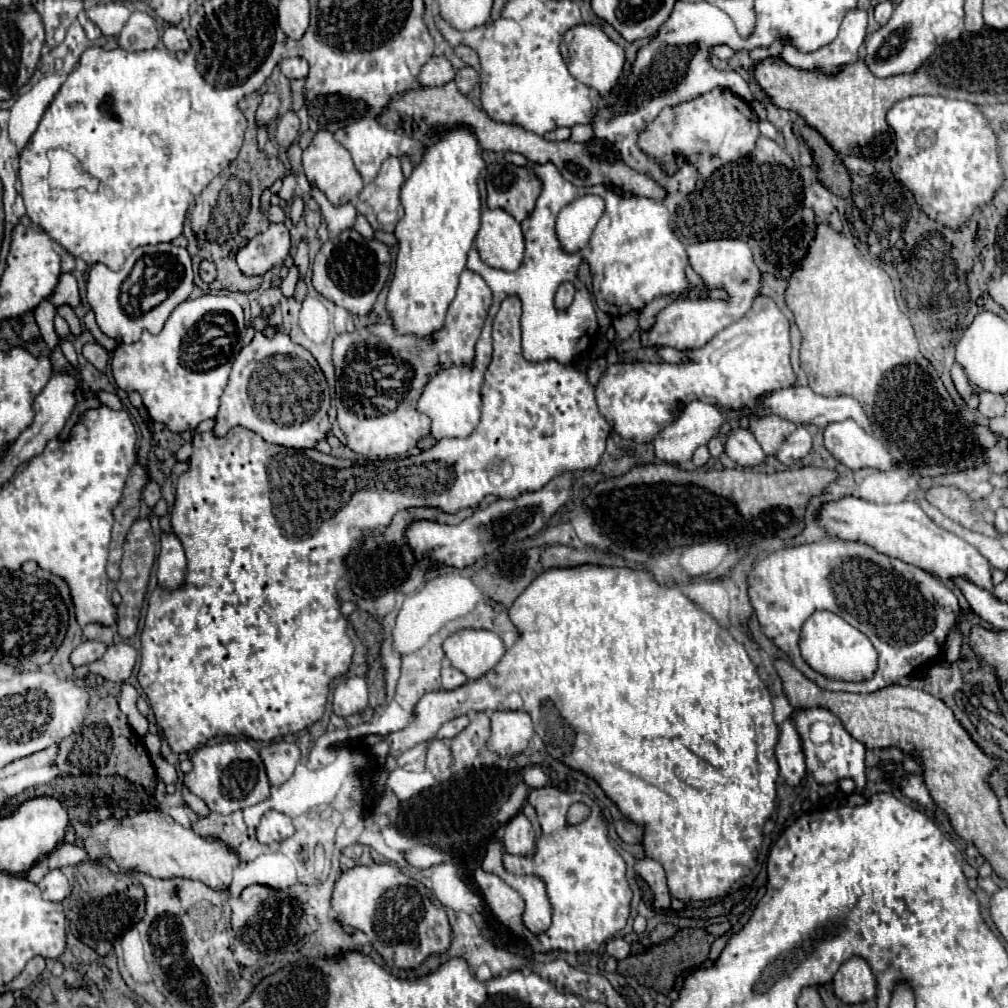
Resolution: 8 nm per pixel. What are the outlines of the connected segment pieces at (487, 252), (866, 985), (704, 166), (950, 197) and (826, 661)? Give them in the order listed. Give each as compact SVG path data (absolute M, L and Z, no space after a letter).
M488 208L482 212L482 226L476 234L474 246L480 252L480 258L488 266L498 270L516 270L524 258L524 238L522 238L520 224L502 208Z
M860 956L846 960L834 976L834 994L846 1004L860 1004L874 998L876 980L870 964Z
M714 88L706 94L686 100L684 104L676 104L676 108L664 108L646 126L646 130L640 132L638 148L652 156L668 176L682 166L682 158L690 160L698 172L714 172L722 164L750 154L758 136L758 116L752 106L726 88Z
M912 96L898 100L886 120L896 134L896 154L890 158L892 174L914 194L920 212L940 226L958 232L1002 188L998 134L976 104L944 96Z
M814 612L804 622L804 628L800 632L800 652L812 670L832 680L846 680L846 682L870 680L878 664L878 652L876 648L872 648L868 636L852 628L846 620L840 620L840 616L836 616L834 612Z

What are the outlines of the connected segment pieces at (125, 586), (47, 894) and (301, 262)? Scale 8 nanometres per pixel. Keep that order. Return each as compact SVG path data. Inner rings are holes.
M140 518L132 524L126 542L124 542L124 556L122 556L122 576L116 582L116 590L122 596L122 602L118 606L118 634L122 638L132 638L138 630L138 622L140 622L140 610L142 610L142 602L144 602L144 594L146 594L146 586L148 586L148 578L150 578L150 570L154 564L154 554L156 554L156 544L154 544L154 534L150 528L150 520L148 518Z
M50 870L40 882L38 888L42 892L44 900L50 902L62 902L70 894L70 884L68 878L60 870Z
M302 238L298 244L298 252L294 256L294 264L300 268L300 272L304 272L308 268L308 238Z

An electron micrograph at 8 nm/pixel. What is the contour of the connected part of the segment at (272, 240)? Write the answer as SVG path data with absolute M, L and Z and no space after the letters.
M270 224L270 228L254 236L246 248L238 252L238 268L244 276L262 276L274 266L282 266L290 254L290 234L284 224Z

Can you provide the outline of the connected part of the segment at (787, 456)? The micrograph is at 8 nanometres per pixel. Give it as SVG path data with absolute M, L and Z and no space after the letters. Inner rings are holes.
M796 426L796 430L782 444L778 458L784 466L794 466L810 452L810 448L812 448L810 432L806 430L806 426Z

